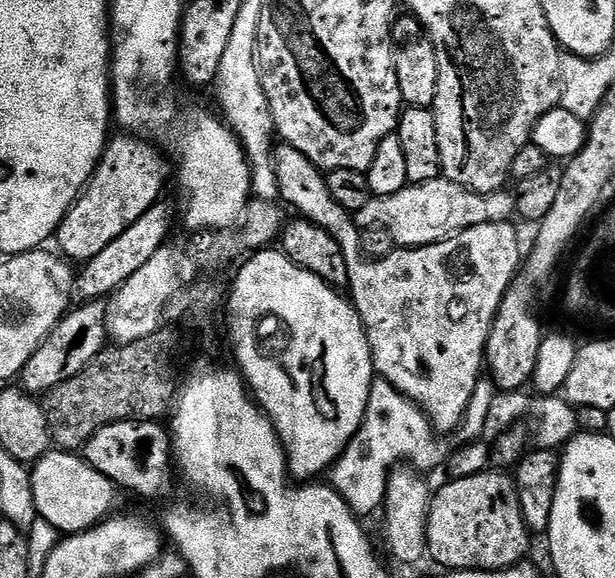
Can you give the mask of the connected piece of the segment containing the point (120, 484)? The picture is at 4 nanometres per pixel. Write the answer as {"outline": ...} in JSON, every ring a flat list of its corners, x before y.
{"outline":[[119,420,102,426,82,449,82,459,94,470,111,480,117,489,137,492,140,496,156,496,172,488,174,445,163,423,154,420]]}

